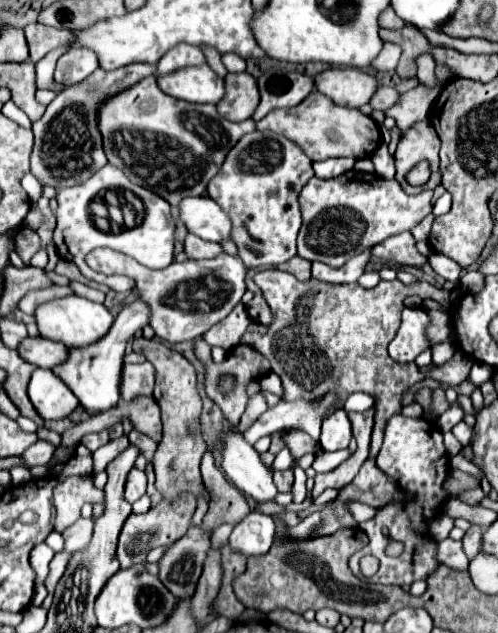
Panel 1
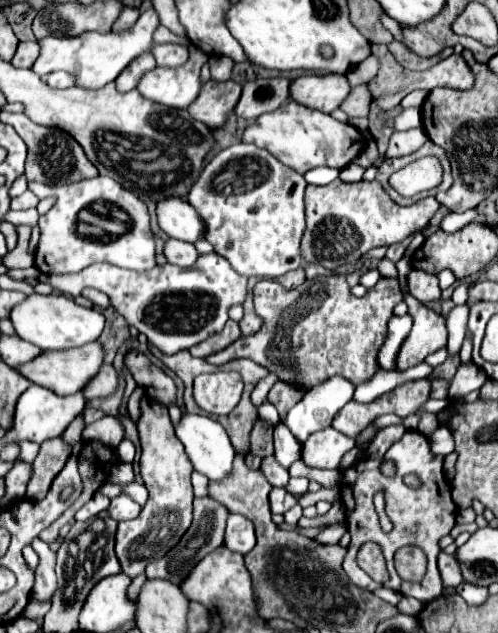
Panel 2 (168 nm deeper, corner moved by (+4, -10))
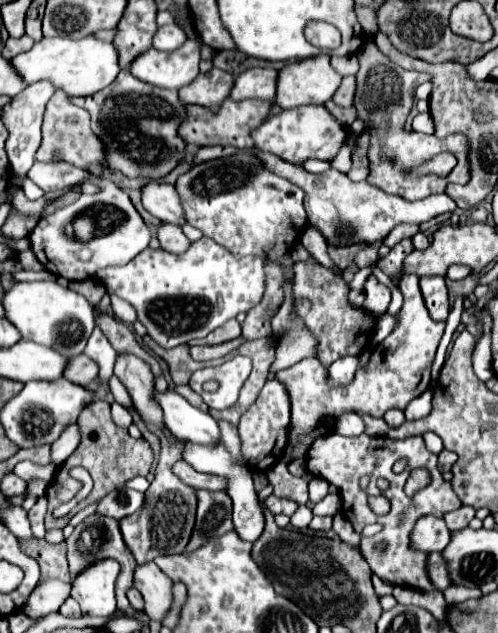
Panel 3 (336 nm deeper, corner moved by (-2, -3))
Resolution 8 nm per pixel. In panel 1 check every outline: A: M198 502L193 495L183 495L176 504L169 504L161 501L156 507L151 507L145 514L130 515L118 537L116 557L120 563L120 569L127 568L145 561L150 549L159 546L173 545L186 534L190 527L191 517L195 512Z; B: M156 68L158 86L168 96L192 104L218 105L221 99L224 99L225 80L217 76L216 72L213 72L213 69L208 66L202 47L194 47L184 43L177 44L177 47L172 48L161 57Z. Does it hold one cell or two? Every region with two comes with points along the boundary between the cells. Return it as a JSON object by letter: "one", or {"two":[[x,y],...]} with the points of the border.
{"A":"one","B":{"two":[[206,63],[200,66],[187,66],[157,77]]}}

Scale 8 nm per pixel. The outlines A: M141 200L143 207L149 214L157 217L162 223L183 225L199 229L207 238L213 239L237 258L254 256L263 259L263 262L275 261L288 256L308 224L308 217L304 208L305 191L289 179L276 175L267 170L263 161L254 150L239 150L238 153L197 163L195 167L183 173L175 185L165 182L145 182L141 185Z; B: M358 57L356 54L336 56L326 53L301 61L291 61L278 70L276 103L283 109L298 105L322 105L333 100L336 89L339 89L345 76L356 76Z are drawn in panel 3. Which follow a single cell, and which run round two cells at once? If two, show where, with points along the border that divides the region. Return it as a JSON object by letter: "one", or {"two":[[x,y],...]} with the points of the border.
{"A":{"two":[[174,185],[174,189],[182,203],[183,214],[187,223]]},"B":{"two":[[331,54],[329,56],[330,64],[343,77]]}}

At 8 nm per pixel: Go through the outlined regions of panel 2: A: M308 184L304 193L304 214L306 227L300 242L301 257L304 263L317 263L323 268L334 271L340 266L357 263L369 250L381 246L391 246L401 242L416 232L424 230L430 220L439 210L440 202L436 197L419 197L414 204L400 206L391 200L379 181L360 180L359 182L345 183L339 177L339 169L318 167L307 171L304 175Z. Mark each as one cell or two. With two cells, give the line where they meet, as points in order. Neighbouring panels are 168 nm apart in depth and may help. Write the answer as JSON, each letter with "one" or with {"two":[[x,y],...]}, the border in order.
{"A":{"two":[[337,179],[333,179],[324,185],[308,185]]}}

